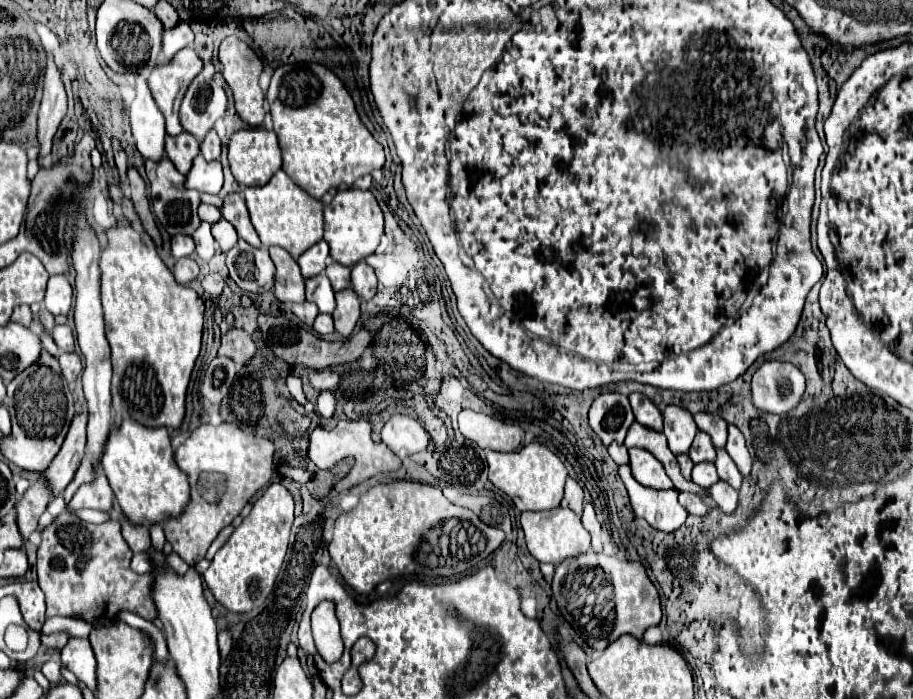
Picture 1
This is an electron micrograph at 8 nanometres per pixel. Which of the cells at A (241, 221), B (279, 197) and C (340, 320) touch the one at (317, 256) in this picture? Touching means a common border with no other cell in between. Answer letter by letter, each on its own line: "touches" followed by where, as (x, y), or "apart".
A: apart
B: touches (310, 247)
C: apart

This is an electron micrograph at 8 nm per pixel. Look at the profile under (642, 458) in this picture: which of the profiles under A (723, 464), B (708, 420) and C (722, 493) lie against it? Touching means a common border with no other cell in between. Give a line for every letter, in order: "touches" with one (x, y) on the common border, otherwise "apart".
A: apart
B: apart
C: apart

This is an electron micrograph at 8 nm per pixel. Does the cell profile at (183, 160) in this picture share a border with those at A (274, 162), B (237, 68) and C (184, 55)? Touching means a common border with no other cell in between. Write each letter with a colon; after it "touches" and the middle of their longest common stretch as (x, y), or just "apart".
A: apart
B: apart
C: touches (174, 135)

